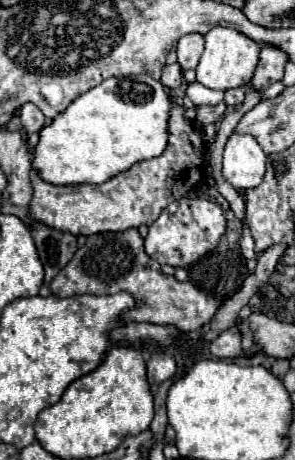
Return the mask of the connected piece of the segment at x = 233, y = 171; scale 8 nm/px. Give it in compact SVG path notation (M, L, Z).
M232 133L224 147L224 177L240 189L258 187L266 171L266 153L252 135Z

